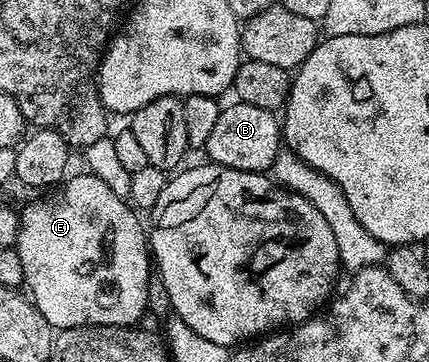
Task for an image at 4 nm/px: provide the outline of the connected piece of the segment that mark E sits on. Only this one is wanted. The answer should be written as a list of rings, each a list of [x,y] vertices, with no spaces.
[[[91,174],[72,176],[61,186],[55,187],[49,194],[43,195],[46,196],[43,200],[34,200],[26,209],[21,209],[16,247],[20,254],[20,262],[24,266],[25,287],[27,289],[30,287],[29,299],[39,308],[40,313],[44,314],[44,318],[48,320],[54,330],[85,328],[88,324],[137,325],[141,321],[138,319],[142,315],[145,317],[148,312],[146,305],[148,302],[148,280],[152,267],[152,253],[148,247],[148,232],[140,228],[140,223],[136,220],[135,209],[123,197],[114,194],[100,178]]]

